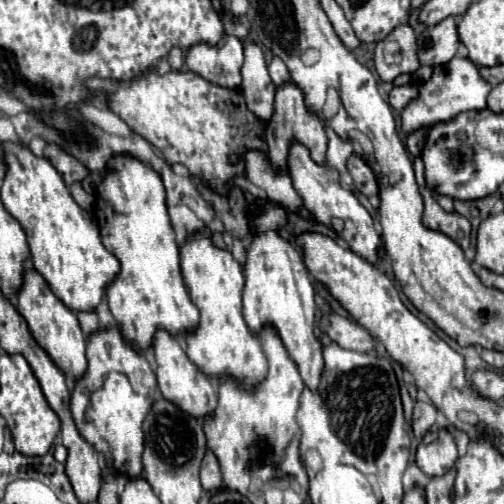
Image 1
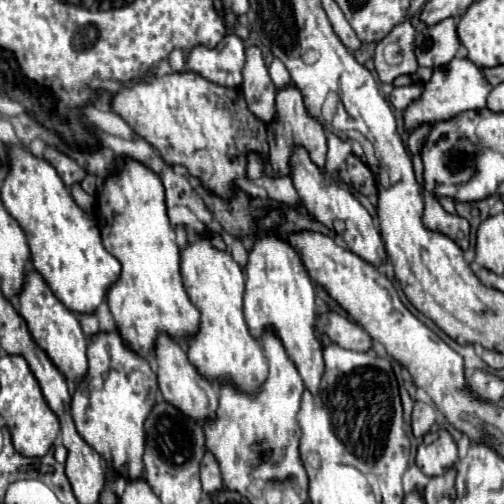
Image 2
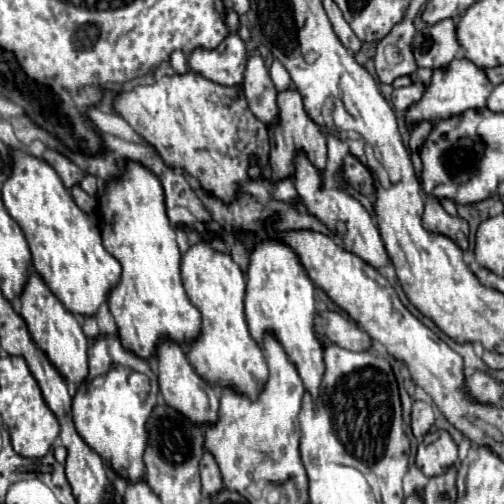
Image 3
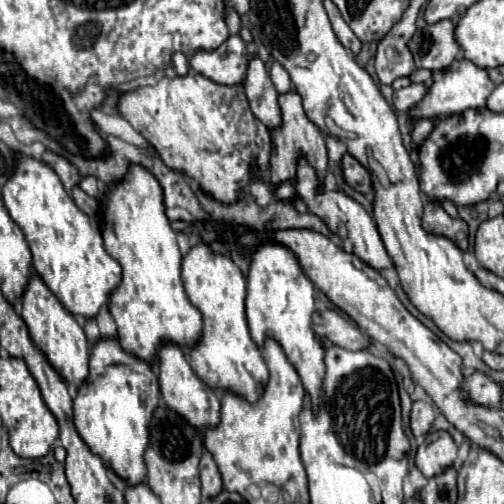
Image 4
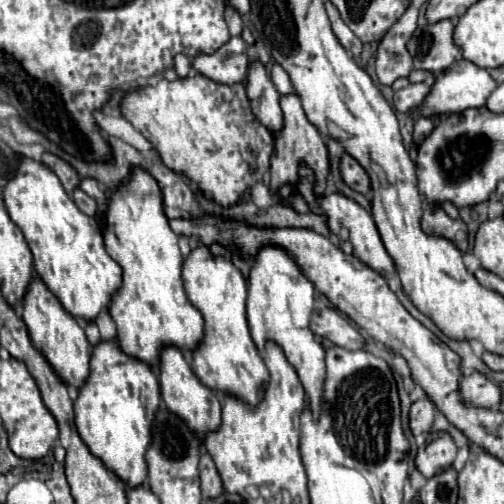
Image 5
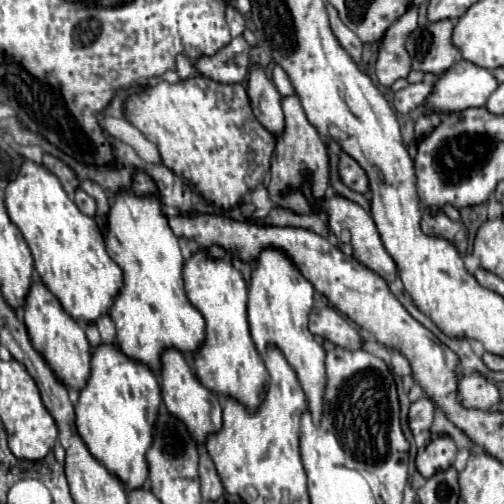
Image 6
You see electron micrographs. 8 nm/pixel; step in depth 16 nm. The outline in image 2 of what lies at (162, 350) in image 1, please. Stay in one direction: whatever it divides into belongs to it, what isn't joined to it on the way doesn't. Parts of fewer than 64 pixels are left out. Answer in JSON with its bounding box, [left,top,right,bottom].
[154,334,220,422]

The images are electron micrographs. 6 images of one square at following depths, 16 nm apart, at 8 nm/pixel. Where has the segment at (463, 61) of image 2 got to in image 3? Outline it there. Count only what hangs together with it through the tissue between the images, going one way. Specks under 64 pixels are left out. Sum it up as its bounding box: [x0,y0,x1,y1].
[406,58,494,124]

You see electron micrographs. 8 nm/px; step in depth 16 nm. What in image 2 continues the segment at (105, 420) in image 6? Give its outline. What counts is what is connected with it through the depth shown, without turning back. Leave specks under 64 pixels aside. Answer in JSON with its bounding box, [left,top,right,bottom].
[72,332,158,480]

